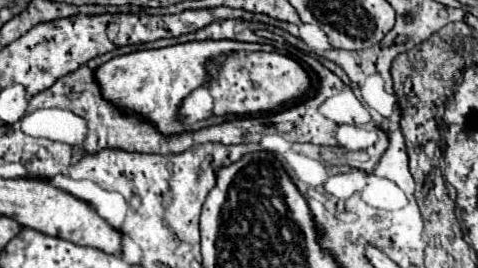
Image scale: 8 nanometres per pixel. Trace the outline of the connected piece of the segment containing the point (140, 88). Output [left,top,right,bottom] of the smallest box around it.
[96,41,284,135]

